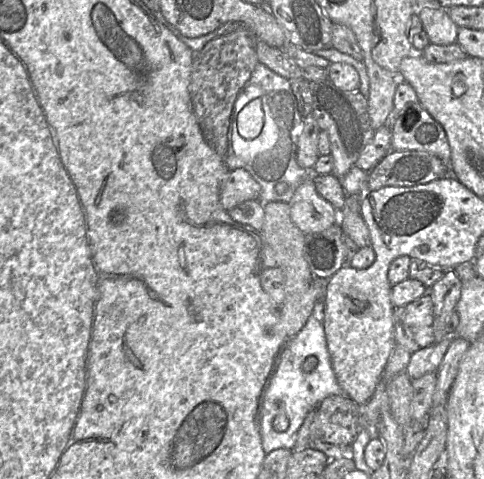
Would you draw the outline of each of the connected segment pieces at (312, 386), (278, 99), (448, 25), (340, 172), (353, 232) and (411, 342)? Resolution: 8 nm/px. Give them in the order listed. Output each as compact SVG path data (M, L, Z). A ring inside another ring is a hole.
M325 297L318 299L313 314L308 318L304 327L288 340L280 354L279 363L266 391L260 420L262 446L266 454L282 447L293 449L294 438L305 416L311 410L317 409L328 396L345 395L336 379L327 348L323 325L324 314ZM309 356L317 358L317 366L314 370L306 372L302 365ZM278 408L284 409L289 420L287 429L283 431L275 430L273 427L273 419Z
M257 63L250 79L236 98L228 129L228 152L224 158L228 170L245 169L260 185L258 201L262 204L281 200L283 194L276 192L279 183L287 183L297 189L297 184L311 176L311 170L300 167L297 163L297 146L302 131L301 117L296 97L290 81L276 74L262 63ZM260 98L264 110L264 124L260 134L253 139L245 139L238 132L237 117L242 108L251 100Z
M434 5L419 6L417 13L429 41L435 45L457 43L459 27L450 18L447 9Z
M327 69L327 76L325 78L322 78L316 82L310 82L310 88L311 88L311 93L313 95L313 103L312 103L312 114L313 117L315 118L319 129L320 130L324 130L328 133L329 135L329 139L330 139L330 144L331 144L331 155L333 157L333 161L334 161L334 167L333 167L333 174L341 179L343 176L345 176L348 171L355 166L356 161L358 160L361 152L363 151L363 149L366 147L366 145L372 140L373 136L374 136L374 129L371 126L371 121L370 121L370 117L369 117L369 113L368 113L368 98L365 97L364 95L361 94L361 92L355 91L355 92L347 92L347 91L343 91L341 89L339 89L338 87L336 87L333 82L330 80L330 78L328 77L328 69Z
M347 195L345 205L339 214L338 222L343 233L347 234L356 243L358 248L371 244L370 233L360 213L358 196Z
M430 294L396 307L393 313L394 335L397 345L410 353L434 344L434 305Z

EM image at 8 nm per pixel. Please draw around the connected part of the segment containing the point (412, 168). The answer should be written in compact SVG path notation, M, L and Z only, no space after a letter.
M392 149L368 173L368 190L373 191L384 186L416 186L447 175L448 167L428 152Z

